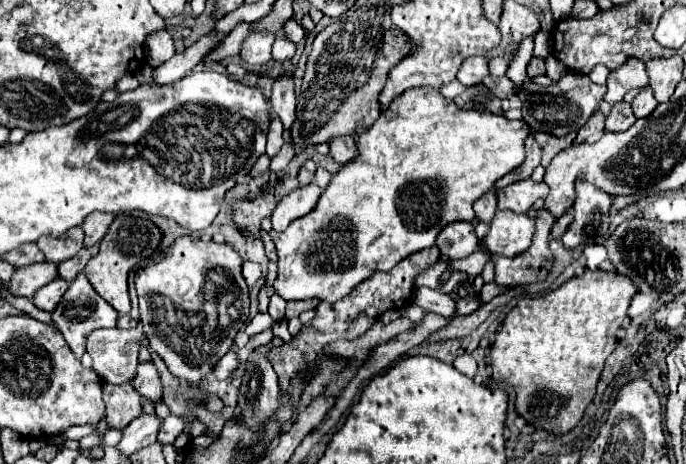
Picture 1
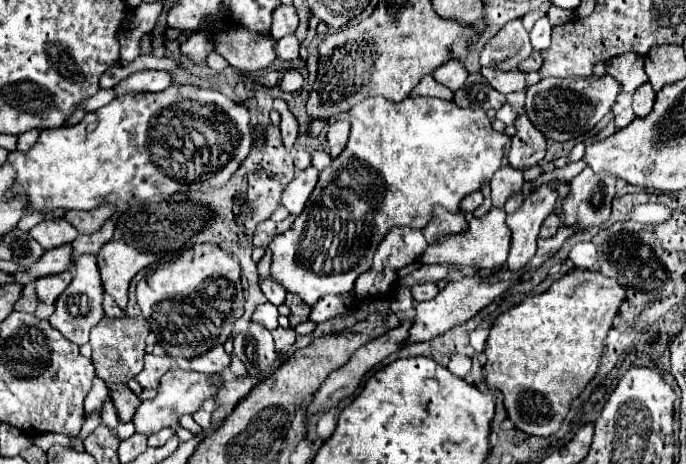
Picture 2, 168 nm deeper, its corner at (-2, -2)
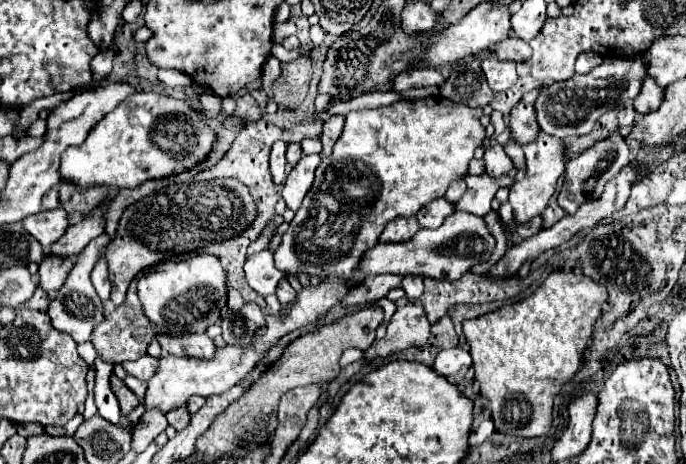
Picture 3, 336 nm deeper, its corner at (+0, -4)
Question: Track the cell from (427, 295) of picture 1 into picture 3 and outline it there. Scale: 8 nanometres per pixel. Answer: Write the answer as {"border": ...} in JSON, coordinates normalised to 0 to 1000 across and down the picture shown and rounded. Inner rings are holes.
{"border":[[[595,593],[592,601],[586,601],[586,623],[592,627],[592,640],[609,644],[618,631],[618,614],[615,614],[615,597],[612,593]]]}

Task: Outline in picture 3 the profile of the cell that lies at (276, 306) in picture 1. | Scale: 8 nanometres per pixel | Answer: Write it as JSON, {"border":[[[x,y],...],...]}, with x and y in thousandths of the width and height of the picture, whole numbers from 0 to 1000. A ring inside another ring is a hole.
{"border":[[[394,537],[362,550],[356,567],[356,588],[359,588],[359,606],[364,610],[364,619],[385,640],[394,631],[402,631],[402,614],[414,597],[411,584],[402,580]]]}

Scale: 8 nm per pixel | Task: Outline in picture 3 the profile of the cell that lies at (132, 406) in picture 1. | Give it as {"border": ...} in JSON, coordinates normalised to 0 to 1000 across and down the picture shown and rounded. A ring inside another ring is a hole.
{"border":[[[160,808],[160,834],[163,834],[163,843],[166,843],[166,851],[172,856],[172,869],[175,869],[175,886],[178,886],[178,894],[187,894],[201,869],[204,869],[204,860],[181,830],[181,821],[178,817],[172,817],[169,808]]]}

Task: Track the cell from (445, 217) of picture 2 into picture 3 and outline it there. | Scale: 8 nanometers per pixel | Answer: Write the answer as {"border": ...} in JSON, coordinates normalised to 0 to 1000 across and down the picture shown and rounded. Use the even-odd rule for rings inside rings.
{"border":[[[647,425],[644,429],[633,429],[621,446],[615,446],[615,455],[612,455],[612,489],[638,494],[644,485],[644,476],[659,459],[662,459],[662,442],[659,438],[653,438]]]}

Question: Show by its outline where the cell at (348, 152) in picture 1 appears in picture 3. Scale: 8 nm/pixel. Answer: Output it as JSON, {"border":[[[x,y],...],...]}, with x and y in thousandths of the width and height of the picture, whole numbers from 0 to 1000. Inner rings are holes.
{"border":[[[484,248],[484,252],[478,252],[472,261],[472,269],[469,269],[469,295],[466,295],[469,317],[472,317],[469,321],[472,338],[478,338],[484,330],[484,317],[487,317],[487,308],[496,295],[499,274],[501,274],[501,248]]]}

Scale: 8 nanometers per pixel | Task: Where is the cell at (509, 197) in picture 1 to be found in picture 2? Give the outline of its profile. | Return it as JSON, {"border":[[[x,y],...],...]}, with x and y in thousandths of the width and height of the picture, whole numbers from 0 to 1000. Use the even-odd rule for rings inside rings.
{"border":[[[743,360],[726,364],[726,369],[720,373],[717,390],[714,390],[717,446],[735,450],[738,433],[741,433],[746,420],[761,416],[761,403],[764,403],[761,369],[749,369],[749,364],[743,364]]]}

